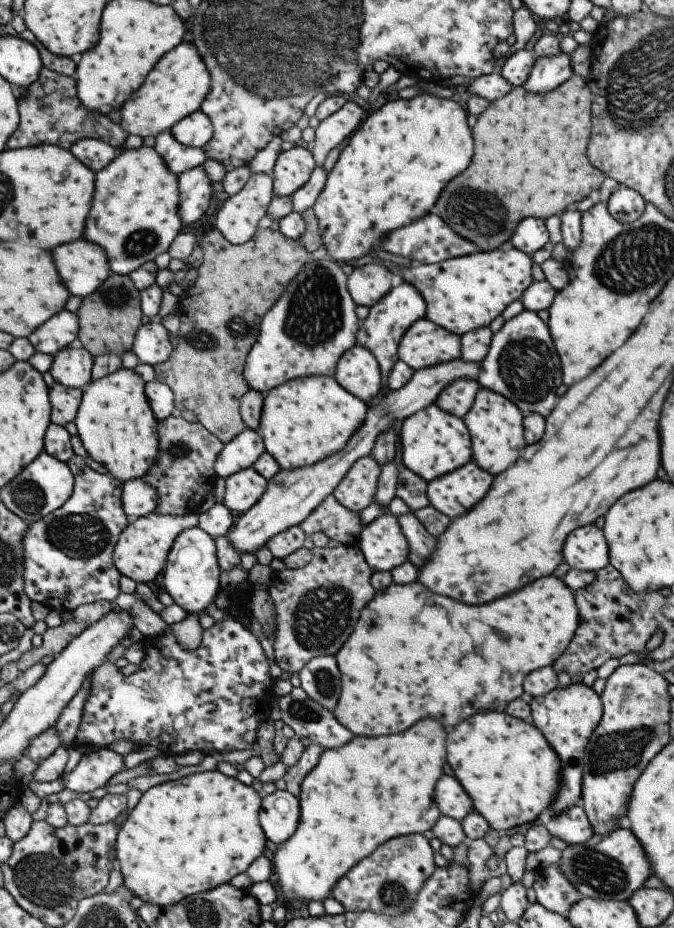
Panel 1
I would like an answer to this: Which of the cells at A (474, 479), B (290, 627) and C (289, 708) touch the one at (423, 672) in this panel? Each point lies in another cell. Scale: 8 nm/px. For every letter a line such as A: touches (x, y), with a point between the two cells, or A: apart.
A: apart
B: touches (355, 620)
C: touches (342, 725)

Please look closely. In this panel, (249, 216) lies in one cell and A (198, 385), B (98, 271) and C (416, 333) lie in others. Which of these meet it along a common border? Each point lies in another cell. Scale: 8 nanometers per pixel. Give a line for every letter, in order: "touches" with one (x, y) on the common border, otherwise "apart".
A: touches (230, 242)
B: apart
C: apart

